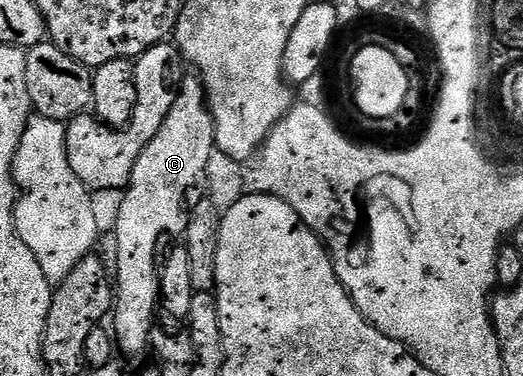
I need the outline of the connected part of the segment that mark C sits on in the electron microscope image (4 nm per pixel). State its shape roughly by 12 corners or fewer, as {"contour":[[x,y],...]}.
{"contour":[[190,74],[118,208],[112,332],[151,347],[158,243],[188,216],[216,153]]}

